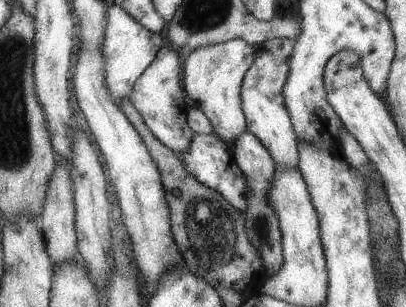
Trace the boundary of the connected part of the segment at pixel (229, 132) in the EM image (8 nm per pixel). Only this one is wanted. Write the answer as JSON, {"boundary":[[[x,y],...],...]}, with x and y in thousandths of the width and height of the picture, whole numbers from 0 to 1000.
{"boundary":[[[579,121],[552,140],[525,140],[475,160],[446,189],[446,280],[470,345],[512,384],[527,436],[564,476],[606,423],[594,345],[594,270],[628,182],[626,150]]]}

